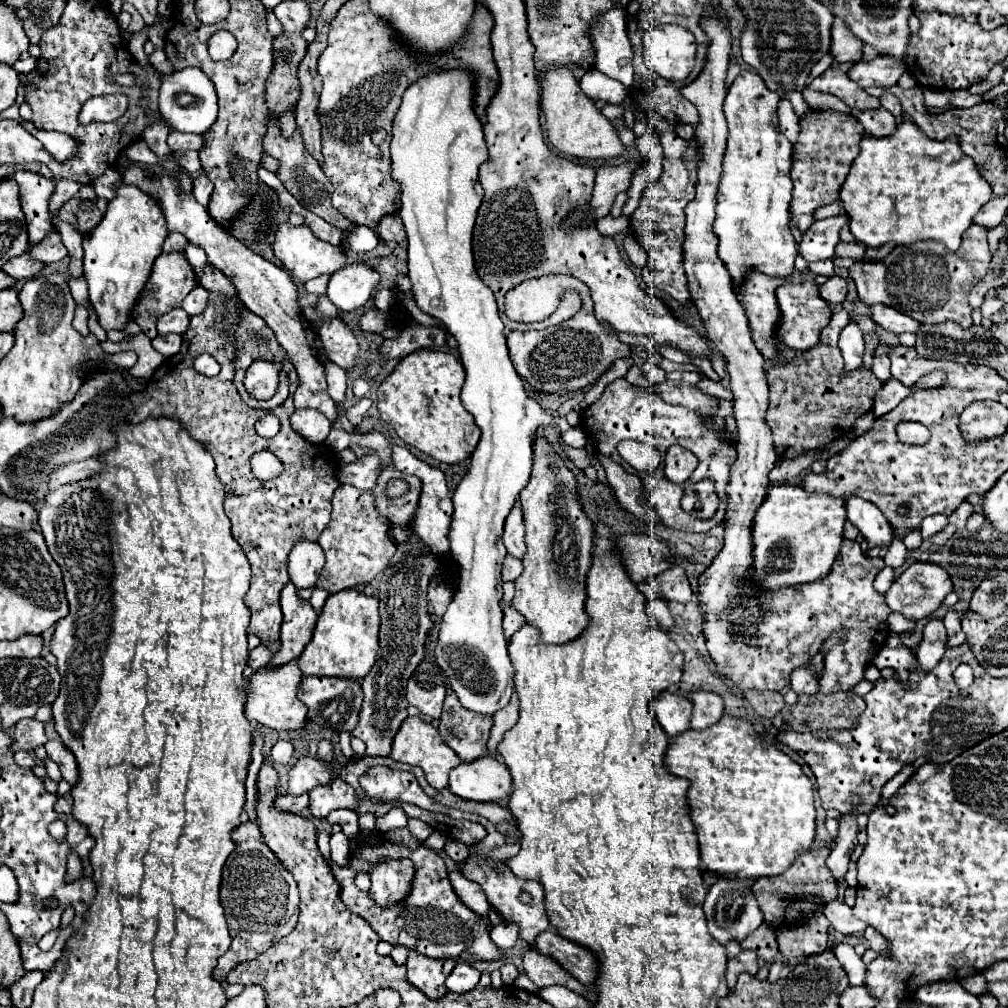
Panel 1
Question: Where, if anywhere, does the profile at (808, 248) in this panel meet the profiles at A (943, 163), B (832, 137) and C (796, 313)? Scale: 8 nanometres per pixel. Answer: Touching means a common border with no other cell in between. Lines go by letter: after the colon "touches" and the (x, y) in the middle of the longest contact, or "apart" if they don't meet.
A: touches (847, 215)
B: touches (808, 227)
C: apart

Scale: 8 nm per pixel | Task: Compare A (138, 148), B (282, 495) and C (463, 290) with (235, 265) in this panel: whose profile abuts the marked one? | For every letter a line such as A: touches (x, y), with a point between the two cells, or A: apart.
A: touches (138, 161)
B: touches (227, 277)
C: apart

